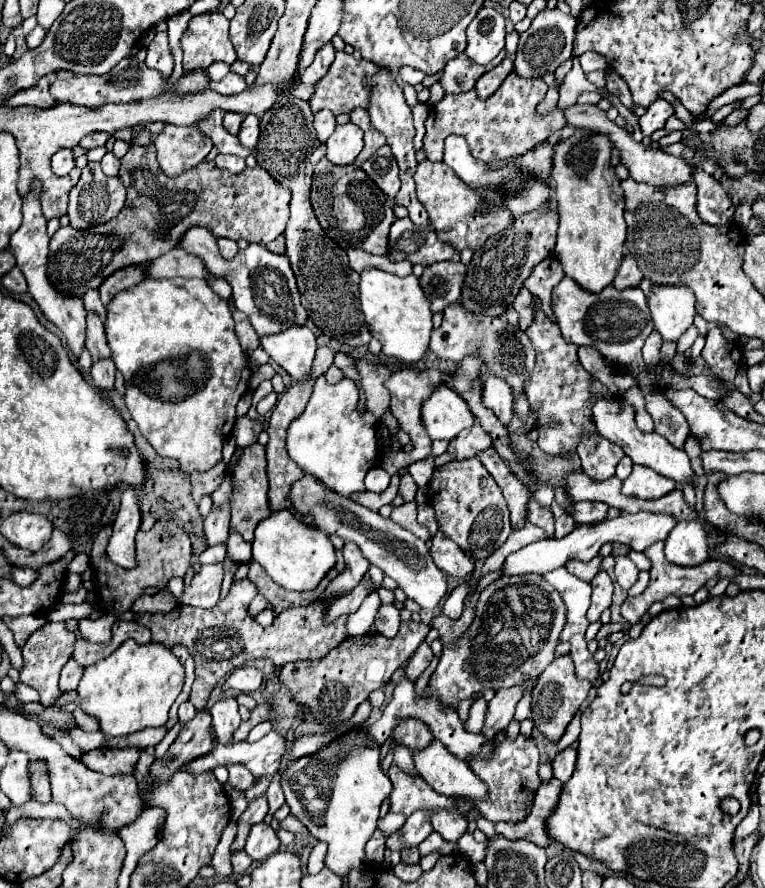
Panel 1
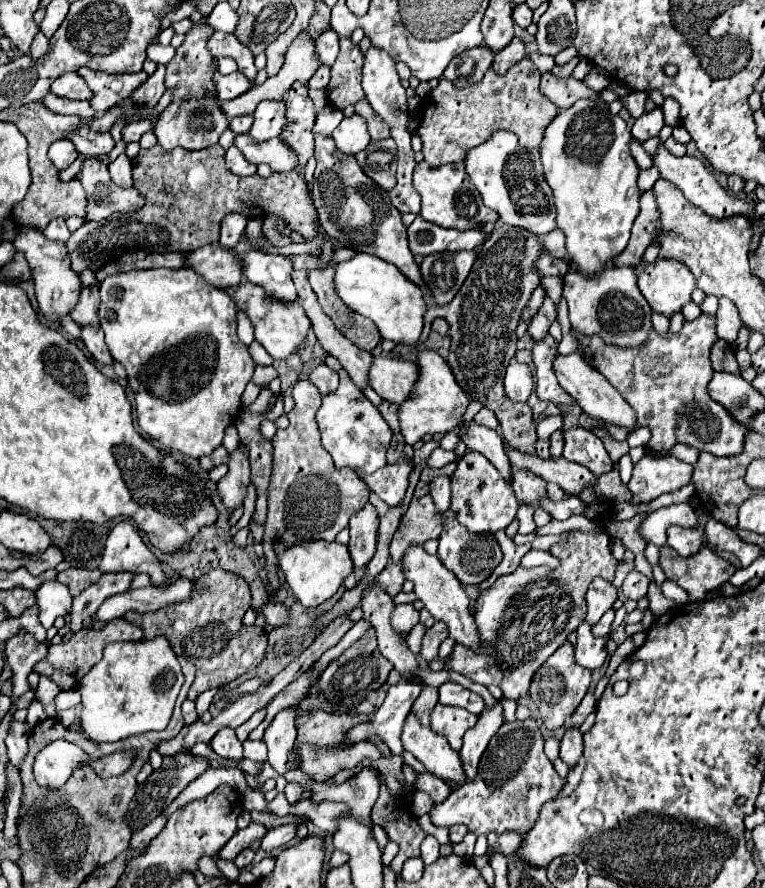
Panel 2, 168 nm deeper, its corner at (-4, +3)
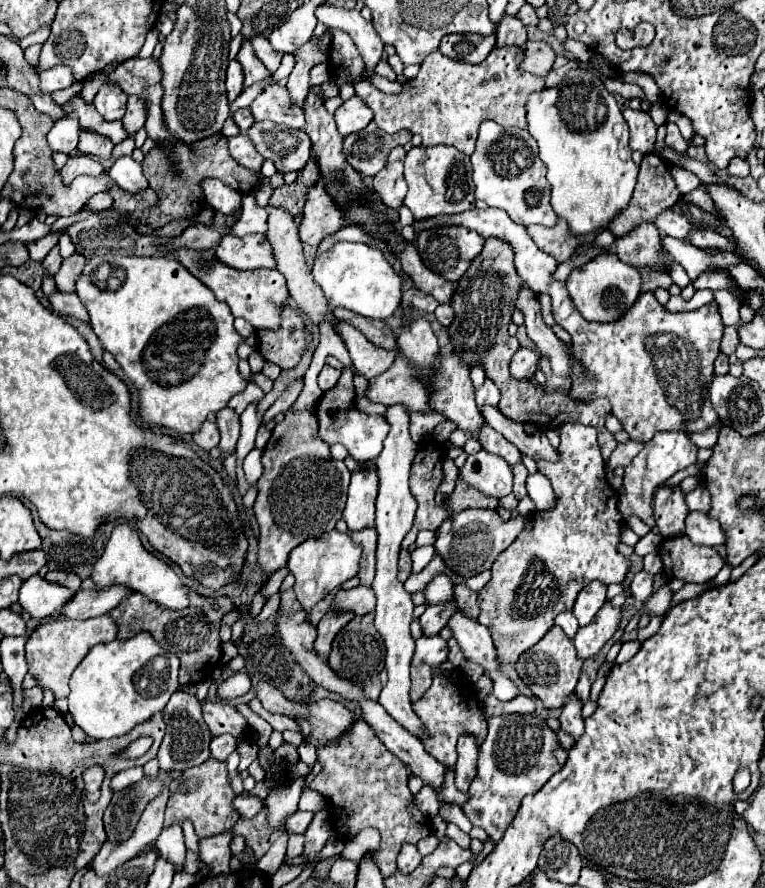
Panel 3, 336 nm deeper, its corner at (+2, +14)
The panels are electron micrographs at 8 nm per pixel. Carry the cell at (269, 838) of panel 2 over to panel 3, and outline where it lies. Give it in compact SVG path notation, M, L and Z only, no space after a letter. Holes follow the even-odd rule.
M297 810L295 814L291 814L287 818L287 826L285 828L291 830L291 832L297 832L297 834L303 834L307 830L311 818L313 818L313 812L301 812L301 810Z

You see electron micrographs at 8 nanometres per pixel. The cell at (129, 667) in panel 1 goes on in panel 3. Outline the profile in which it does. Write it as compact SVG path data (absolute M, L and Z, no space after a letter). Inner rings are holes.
M141 632L129 640L95 644L69 680L69 714L95 740L121 736L165 708L171 694L179 688L177 670L179 658L165 654L149 632Z

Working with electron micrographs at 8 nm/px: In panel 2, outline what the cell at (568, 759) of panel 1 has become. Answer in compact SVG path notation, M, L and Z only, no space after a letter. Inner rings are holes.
M567 727L563 739L561 739L561 759L573 767L583 753L583 735L579 727Z

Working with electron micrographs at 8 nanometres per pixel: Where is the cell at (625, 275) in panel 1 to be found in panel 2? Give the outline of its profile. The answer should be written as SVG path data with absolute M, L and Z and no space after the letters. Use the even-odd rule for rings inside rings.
M643 191L641 193L641 213L633 223L627 249L623 249L623 253L615 257L615 265L635 267L641 261L645 249L651 245L651 241L655 241L657 235L659 235L659 207L655 205L655 195L651 191Z

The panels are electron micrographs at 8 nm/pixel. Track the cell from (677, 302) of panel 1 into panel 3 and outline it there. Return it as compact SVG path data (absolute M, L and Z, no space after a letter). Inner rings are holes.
M655 224L637 226L633 234L625 234L625 238L617 238L615 252L621 262L637 270L653 268L659 272L669 272L669 268L663 264L663 256L667 252L661 244L661 234Z

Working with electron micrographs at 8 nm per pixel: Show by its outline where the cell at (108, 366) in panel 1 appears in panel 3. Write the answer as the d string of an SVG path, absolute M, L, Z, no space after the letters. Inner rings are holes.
M59 290L49 298L53 310L61 316L73 316L85 324L89 324L89 312L83 306L83 302L77 298L77 294L61 294Z

